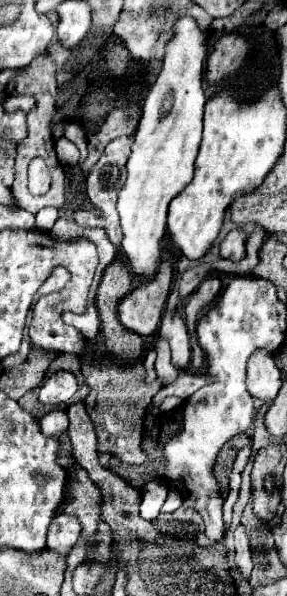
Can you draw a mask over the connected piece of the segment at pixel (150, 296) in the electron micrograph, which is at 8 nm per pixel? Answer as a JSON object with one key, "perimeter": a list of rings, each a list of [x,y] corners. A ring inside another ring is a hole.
{"perimeter":[[[163,258],[159,272],[151,282],[139,284],[121,304],[117,316],[121,324],[141,336],[153,334],[159,328],[161,314],[171,286],[171,260]]]}

